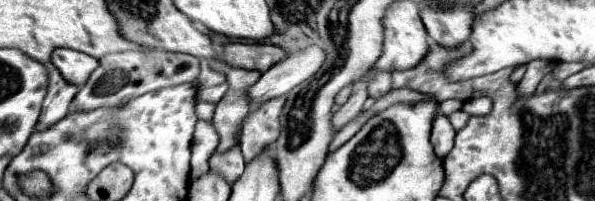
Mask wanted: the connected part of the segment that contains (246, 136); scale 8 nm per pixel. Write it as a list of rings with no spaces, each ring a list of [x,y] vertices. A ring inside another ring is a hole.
[[[277,97],[267,103],[263,103],[257,111],[249,113],[243,123],[241,133],[241,151],[245,157],[245,163],[259,157],[269,145],[273,145],[279,137],[279,113],[285,99]]]

